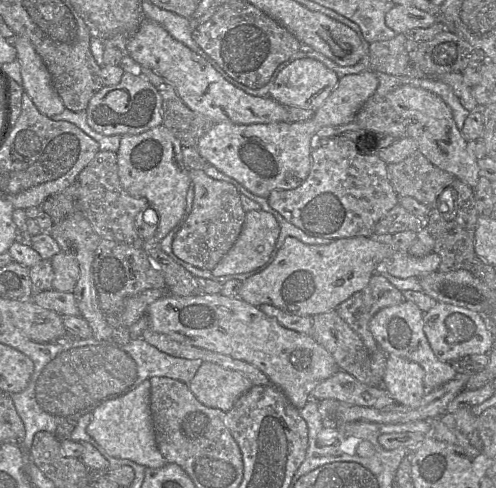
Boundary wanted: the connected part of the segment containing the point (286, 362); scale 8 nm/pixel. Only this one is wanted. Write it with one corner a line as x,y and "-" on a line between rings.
166,294
146,311
149,327
186,345
228,355
252,364
266,374
297,409
311,398
311,390
339,369
332,355
311,335
285,328
258,307
238,297
196,294
178,297

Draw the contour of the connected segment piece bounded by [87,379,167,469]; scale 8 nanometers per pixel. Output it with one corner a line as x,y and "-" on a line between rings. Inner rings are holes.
149,379
118,398
107,401
92,412
87,433
105,451
118,459
129,459
146,468
158,469
167,464
160,453
150,409
151,385

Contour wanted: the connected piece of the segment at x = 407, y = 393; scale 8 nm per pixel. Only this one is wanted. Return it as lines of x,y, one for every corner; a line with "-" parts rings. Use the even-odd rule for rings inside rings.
387,355
381,386
399,405
418,407
426,393
424,370
415,362

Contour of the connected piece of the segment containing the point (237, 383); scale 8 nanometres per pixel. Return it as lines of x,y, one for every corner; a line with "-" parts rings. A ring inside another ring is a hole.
203,361
188,387
199,402
210,408
228,412
238,398
252,388
254,384
238,371
225,369
215,363

